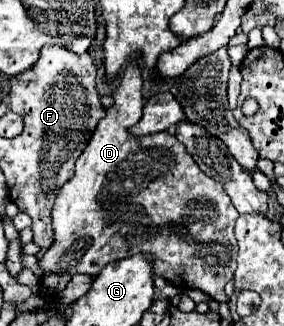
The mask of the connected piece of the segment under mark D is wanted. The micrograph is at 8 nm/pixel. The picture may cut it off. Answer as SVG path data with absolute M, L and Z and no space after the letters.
M130 64L126 70L124 70L124 76L122 76L122 82L118 84L116 92L114 92L114 106L110 106L106 110L106 116L104 120L100 120L100 124L96 126L96 132L92 134L88 146L84 148L84 152L80 154L80 158L76 160L76 174L72 180L68 180L60 194L56 196L56 204L52 208L52 230L54 230L54 244L42 254L40 258L40 268L44 270L44 274L88 274L88 276L96 276L108 262L114 262L114 260L122 260L126 256L134 256L134 254L152 254L154 256L154 270L158 276L162 276L164 280L168 280L172 286L180 288L180 290L202 290L204 294L208 294L212 300L218 300L218 302L228 302L226 294L224 294L224 286L226 282L232 280L234 276L234 270L236 270L236 254L238 254L238 244L236 244L236 238L234 238L234 222L238 218L238 210L232 206L228 194L224 192L224 188L214 182L210 176L206 176L194 162L194 158L184 150L184 144L178 142L174 136L170 134L152 134L152 136L132 136L130 134L130 126L134 126L140 116L142 116L142 74L140 74L140 68L136 64Z

